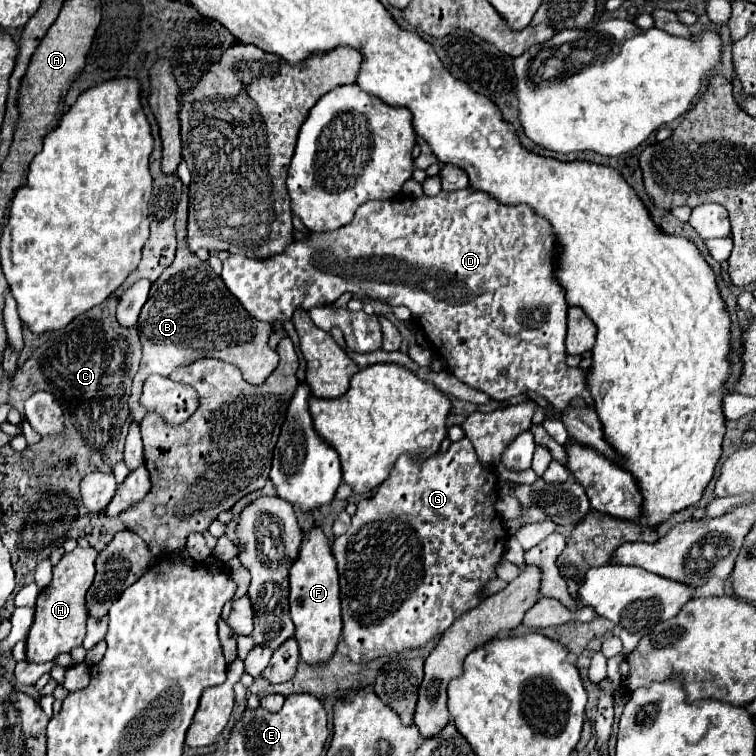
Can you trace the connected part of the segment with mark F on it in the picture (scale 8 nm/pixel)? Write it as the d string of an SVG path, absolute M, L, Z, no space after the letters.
M319 526L305 532L297 560L289 570L289 606L295 622L295 640L299 644L301 660L307 664L327 662L341 636L341 602L339 602L339 572L331 544Z

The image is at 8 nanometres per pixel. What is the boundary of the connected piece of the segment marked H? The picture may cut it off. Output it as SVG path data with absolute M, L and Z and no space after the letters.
M77 546L73 552L65 552L59 564L53 566L53 580L47 588L41 590L35 606L35 622L27 636L27 662L43 664L51 662L57 654L69 652L75 646L81 646L85 638L85 622L87 622L87 608L85 608L85 594L95 578L95 558L97 550L87 546Z

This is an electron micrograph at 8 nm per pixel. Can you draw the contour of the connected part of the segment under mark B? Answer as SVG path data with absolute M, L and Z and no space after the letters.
M187 188L183 190L183 196L181 196L179 206L177 206L175 230L177 230L177 256L175 256L173 264L151 284L149 300L145 302L141 316L139 316L139 322L137 322L139 338L143 342L143 360L141 360L139 372L135 374L133 390L131 390L131 398L129 398L129 408L131 408L133 420L143 420L143 416L145 416L145 410L139 404L139 396L141 396L143 382L151 374L171 374L179 366L189 366L191 362L195 362L199 358L215 356L219 360L235 364L247 382L263 384L265 378L279 364L279 354L275 350L271 350L267 344L271 324L259 322L253 316L249 316L247 310L235 300L235 296L229 294L221 276L217 276L207 262L201 262L191 250L187 250L187 240L185 240L185 236L187 236Z

